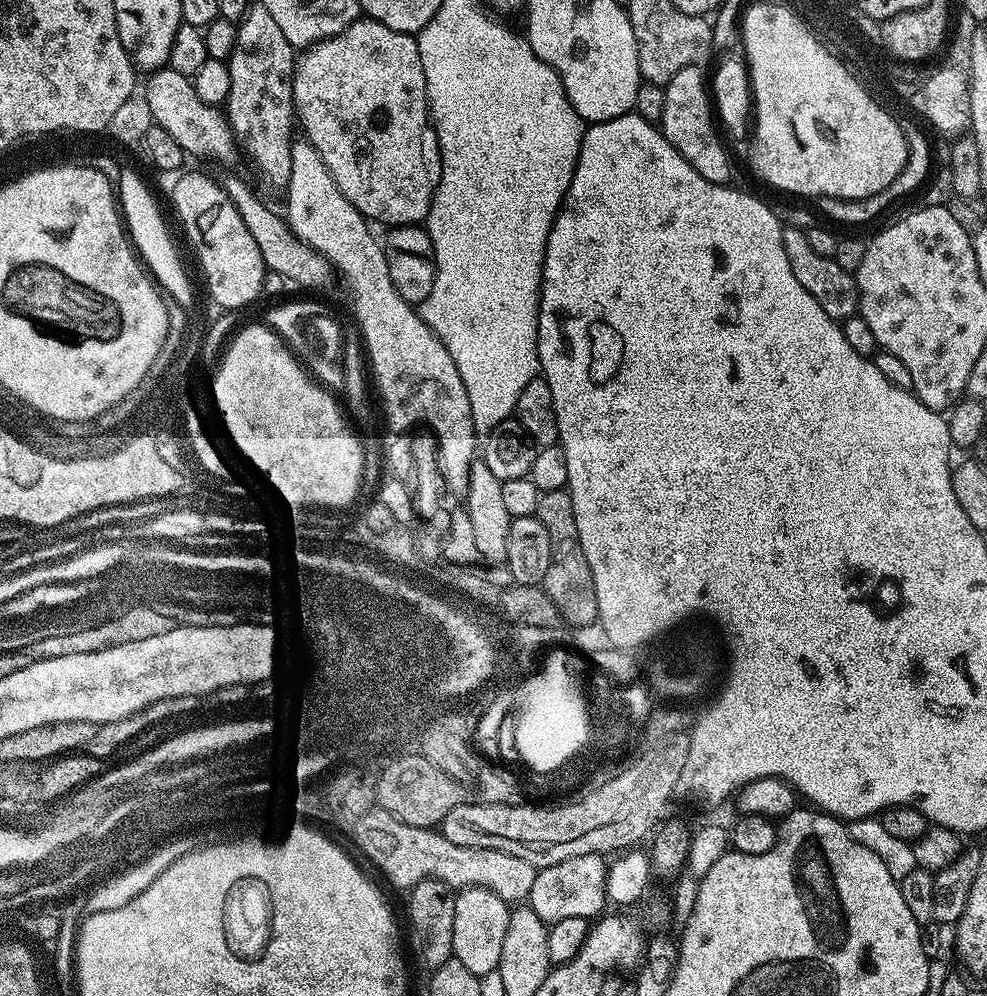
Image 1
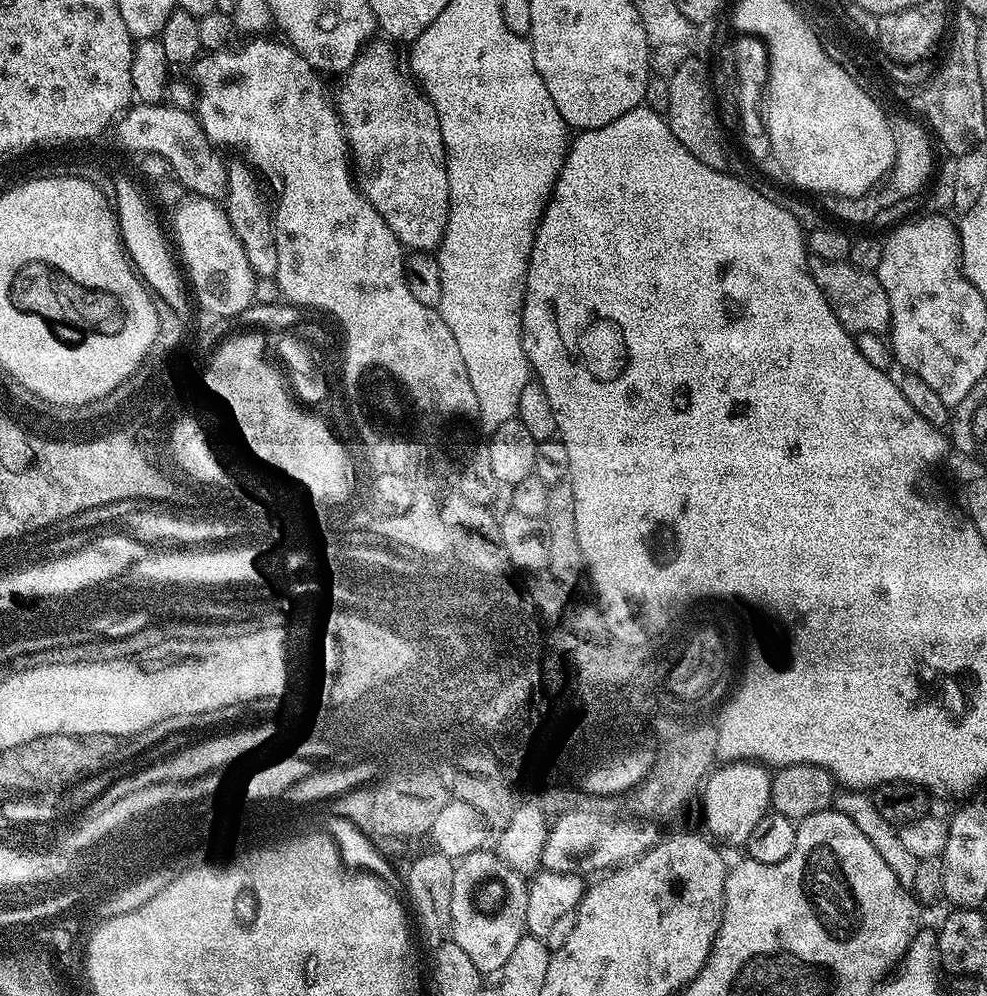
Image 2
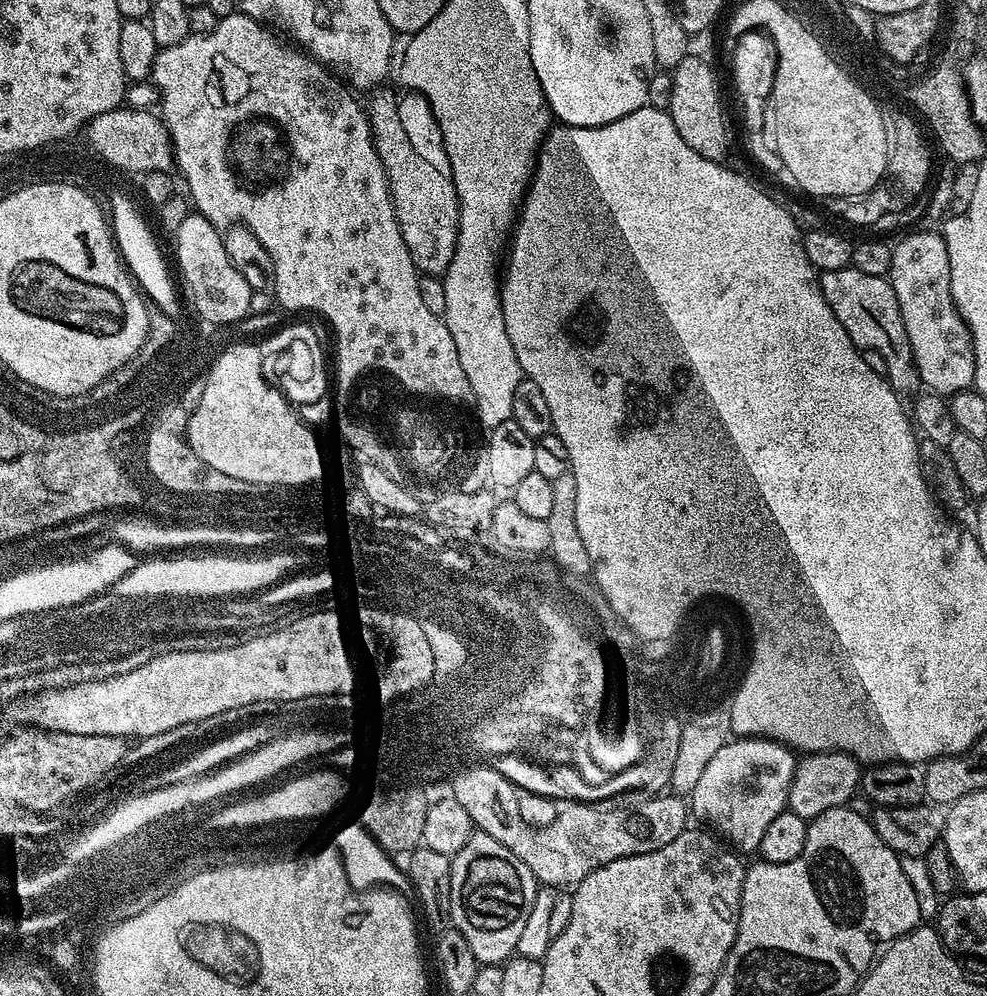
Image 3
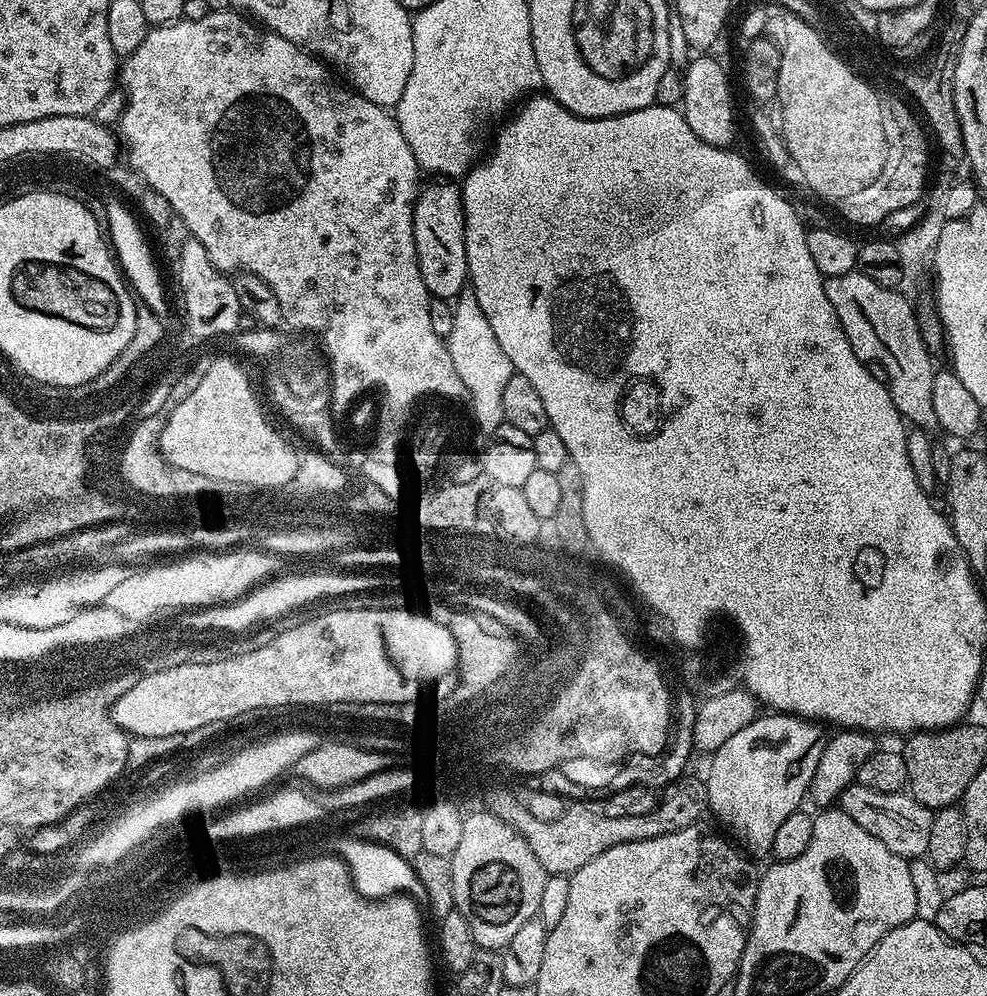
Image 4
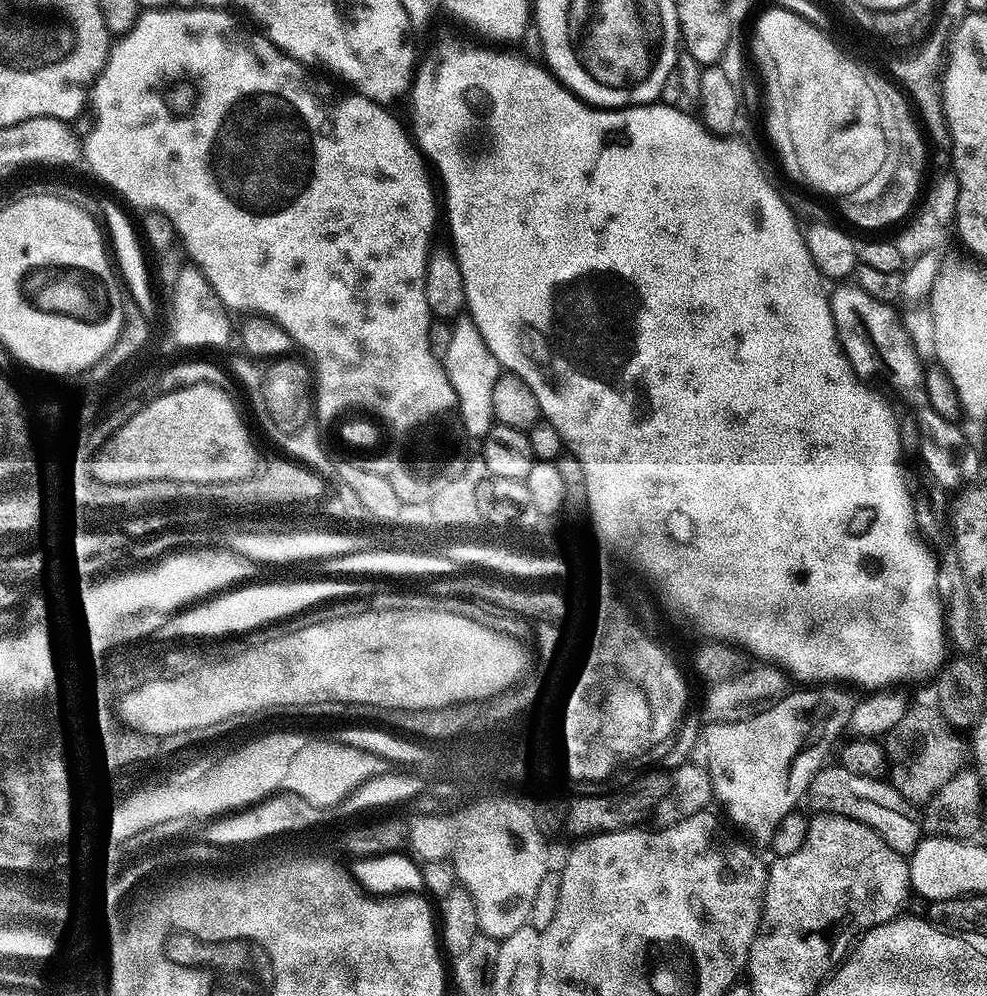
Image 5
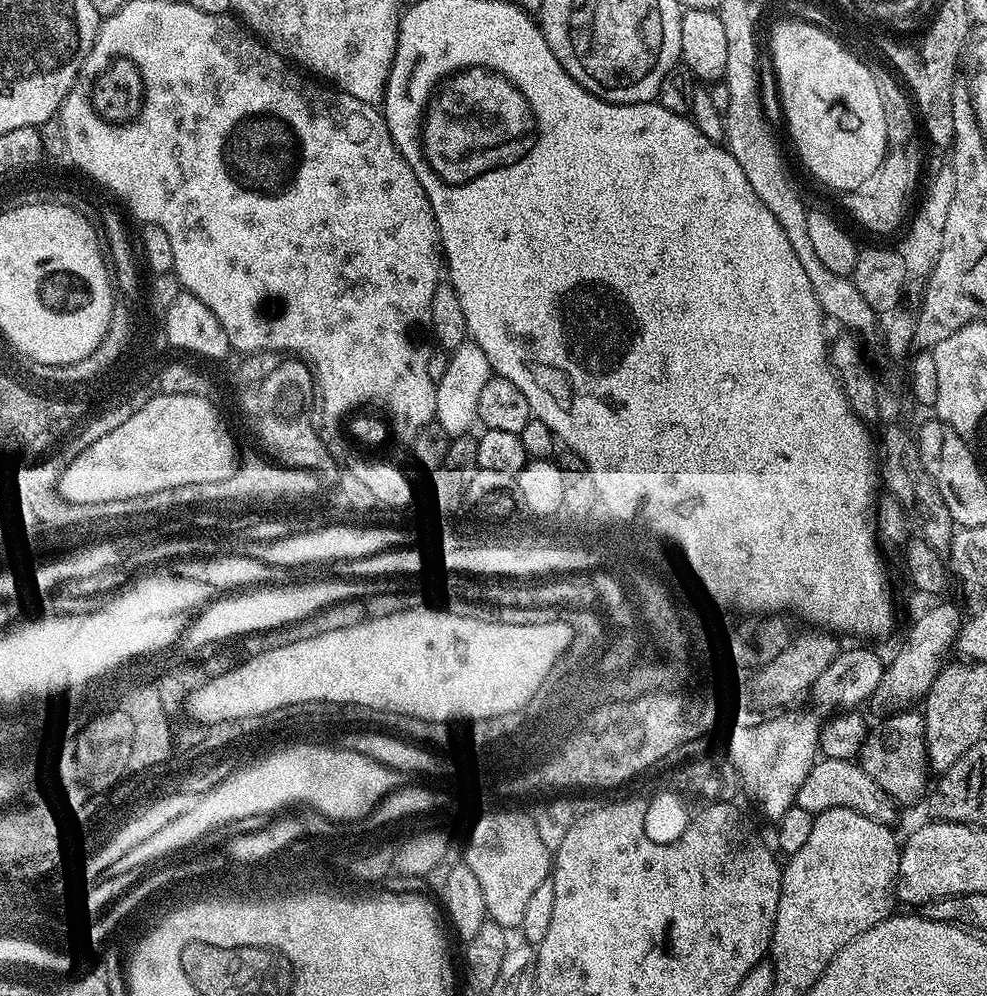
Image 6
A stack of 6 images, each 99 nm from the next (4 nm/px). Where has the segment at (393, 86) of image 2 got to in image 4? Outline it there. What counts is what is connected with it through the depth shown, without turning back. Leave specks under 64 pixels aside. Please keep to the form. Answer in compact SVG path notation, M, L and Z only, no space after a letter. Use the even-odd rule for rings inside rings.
M432 184L421 187L412 211L414 222L414 250L426 282L429 297L455 301L469 283L466 254L466 226L464 225L464 197L461 189L452 184Z

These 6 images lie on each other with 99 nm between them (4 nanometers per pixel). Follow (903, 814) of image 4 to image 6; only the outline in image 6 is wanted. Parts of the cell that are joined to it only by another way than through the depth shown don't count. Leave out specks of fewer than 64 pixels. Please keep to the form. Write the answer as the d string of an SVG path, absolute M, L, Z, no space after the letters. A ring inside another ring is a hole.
M838 758L817 759L815 766L806 774L806 782L796 795L795 807L804 808L813 814L834 810L835 808L845 808L854 810L858 814L866 814L866 818L874 818L874 822L879 824L895 825L896 811L898 805L866 770L860 767L856 760L839 760Z

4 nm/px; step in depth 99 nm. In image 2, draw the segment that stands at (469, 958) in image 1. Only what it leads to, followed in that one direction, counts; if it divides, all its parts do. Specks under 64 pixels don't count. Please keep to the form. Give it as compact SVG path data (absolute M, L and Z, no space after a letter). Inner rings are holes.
M477 850L459 857L454 870L454 894L450 894L451 939L478 966L481 974L499 973L506 958L526 934L526 898L529 881L508 867L495 851Z

